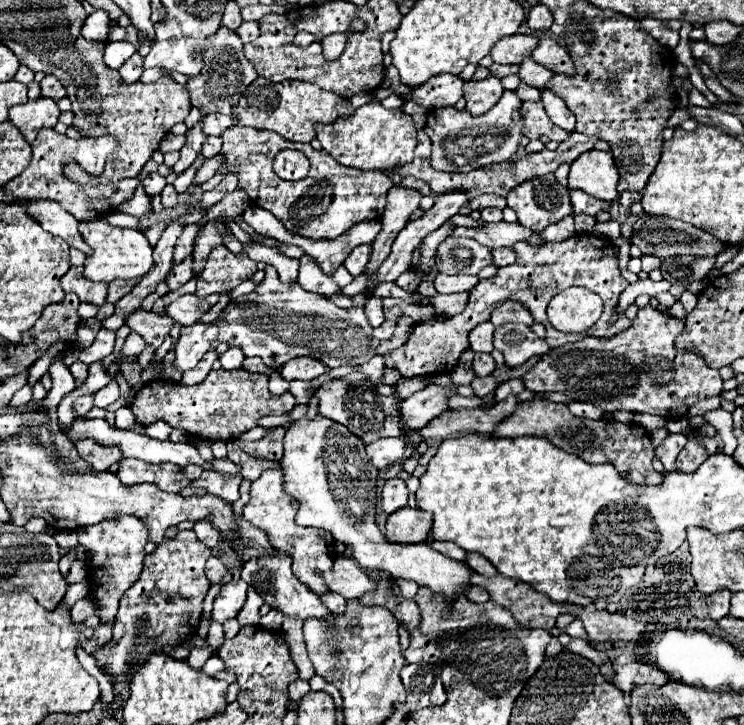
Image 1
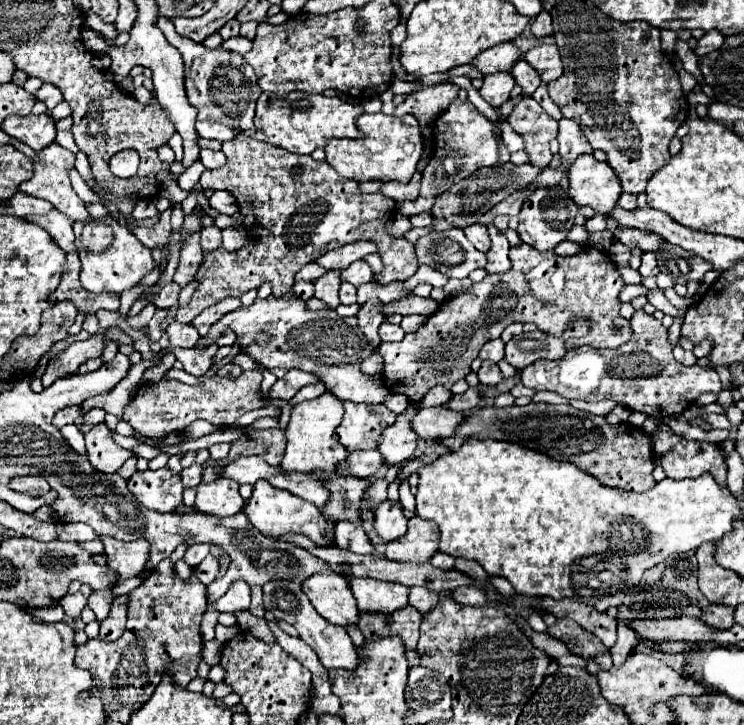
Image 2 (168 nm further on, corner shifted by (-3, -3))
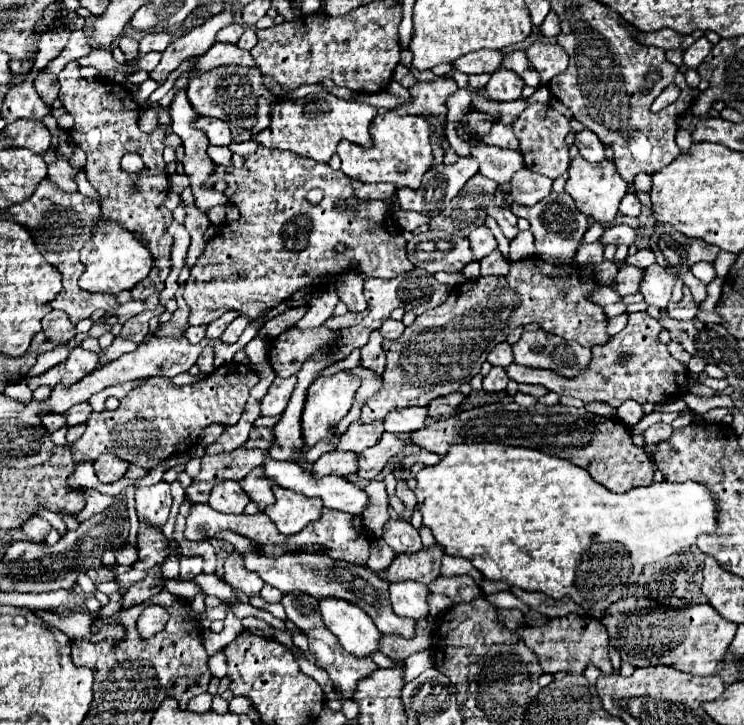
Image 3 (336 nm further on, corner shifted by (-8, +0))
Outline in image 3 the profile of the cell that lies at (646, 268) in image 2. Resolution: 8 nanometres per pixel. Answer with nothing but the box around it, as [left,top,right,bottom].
[624,248,654,268]

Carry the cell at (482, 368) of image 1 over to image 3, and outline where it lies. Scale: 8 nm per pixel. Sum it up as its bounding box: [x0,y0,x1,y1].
[484,366,508,392]

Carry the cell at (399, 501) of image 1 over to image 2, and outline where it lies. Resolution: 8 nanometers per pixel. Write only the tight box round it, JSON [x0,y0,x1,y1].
[375,499,407,541]

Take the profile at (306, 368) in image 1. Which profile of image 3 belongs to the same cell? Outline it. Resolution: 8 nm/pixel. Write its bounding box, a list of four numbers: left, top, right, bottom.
[260,376,296,416]

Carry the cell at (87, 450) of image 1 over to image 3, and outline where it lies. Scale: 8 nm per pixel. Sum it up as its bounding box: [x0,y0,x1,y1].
[94,454,128,482]

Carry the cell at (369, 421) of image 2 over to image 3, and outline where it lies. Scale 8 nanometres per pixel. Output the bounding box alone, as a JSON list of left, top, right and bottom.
[336,420,384,454]

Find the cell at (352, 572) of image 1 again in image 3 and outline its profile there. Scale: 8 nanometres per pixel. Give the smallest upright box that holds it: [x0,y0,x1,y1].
[390,582,428,618]

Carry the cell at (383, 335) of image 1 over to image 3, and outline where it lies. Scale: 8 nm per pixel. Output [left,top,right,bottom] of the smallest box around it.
[378,318,406,340]

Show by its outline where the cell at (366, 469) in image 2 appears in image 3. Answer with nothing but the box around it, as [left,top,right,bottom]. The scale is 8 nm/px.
[312,452,358,478]

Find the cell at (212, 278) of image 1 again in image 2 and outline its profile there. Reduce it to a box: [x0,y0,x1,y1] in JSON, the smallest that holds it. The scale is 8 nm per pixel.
[175,133,419,323]

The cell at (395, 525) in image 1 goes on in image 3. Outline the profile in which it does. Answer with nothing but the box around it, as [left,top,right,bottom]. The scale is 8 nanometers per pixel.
[382,546,444,584]

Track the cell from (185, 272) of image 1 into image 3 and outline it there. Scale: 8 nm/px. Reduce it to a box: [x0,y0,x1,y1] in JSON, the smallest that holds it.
[184,204,208,266]

